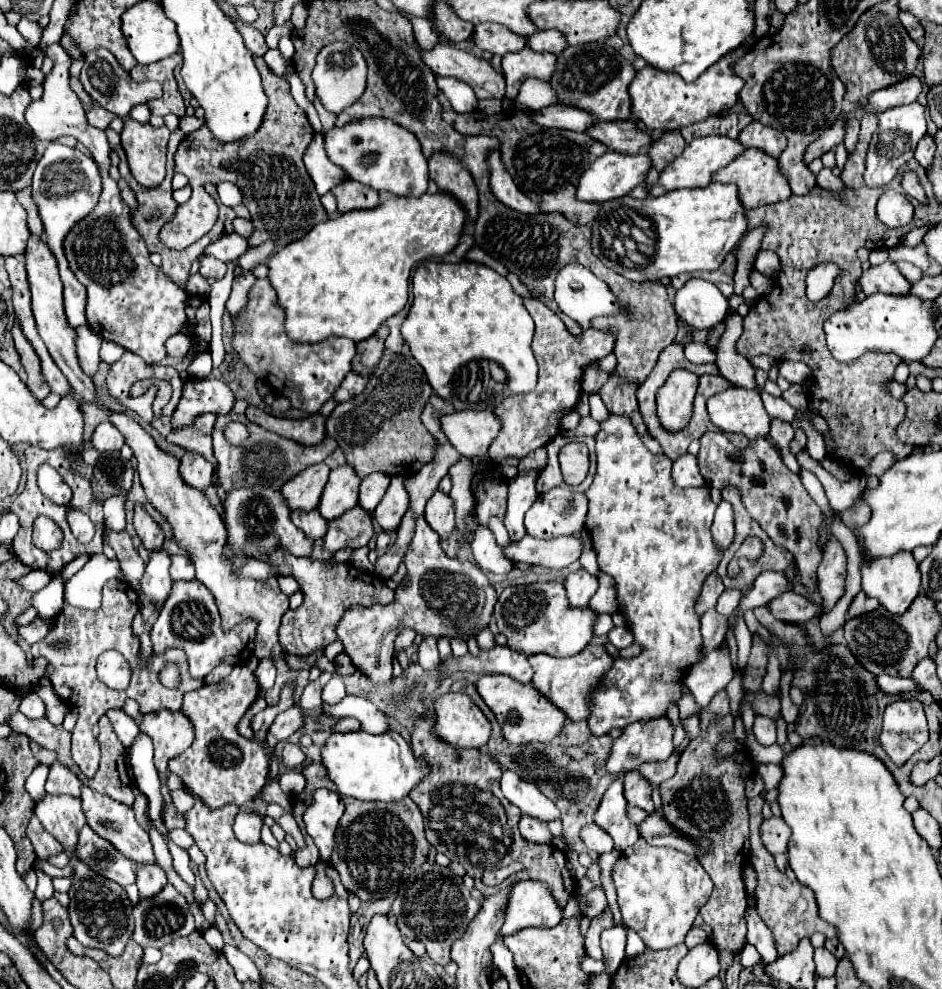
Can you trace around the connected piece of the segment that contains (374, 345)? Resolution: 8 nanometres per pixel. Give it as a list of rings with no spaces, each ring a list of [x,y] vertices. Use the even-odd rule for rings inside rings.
[[[382,324],[378,332],[370,336],[370,340],[364,340],[362,344],[358,344],[358,354],[352,360],[352,372],[358,372],[360,376],[370,376],[374,372],[376,364],[382,358],[386,336],[388,336],[388,326]]]

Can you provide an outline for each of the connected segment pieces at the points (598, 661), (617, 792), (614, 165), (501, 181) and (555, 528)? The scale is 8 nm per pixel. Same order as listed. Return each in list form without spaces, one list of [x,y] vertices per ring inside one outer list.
[[[586,646],[582,652],[578,652],[578,656],[570,656],[564,660],[558,660],[554,656],[530,656],[530,666],[534,670],[532,676],[532,686],[546,696],[556,708],[560,708],[568,720],[586,720],[588,712],[588,696],[590,696],[590,688],[594,688],[594,684],[598,684],[598,680],[602,678],[602,672],[606,672],[606,668],[610,668],[610,660],[612,656],[604,650],[604,646]]]
[[[614,780],[602,796],[602,802],[594,814],[594,822],[614,838],[618,852],[630,848],[638,840],[636,824],[626,816],[626,798],[622,792],[622,780]]]
[[[606,152],[604,156],[596,158],[586,172],[582,174],[578,186],[576,186],[576,198],[582,202],[596,202],[602,204],[606,200],[612,198],[620,198],[630,194],[630,190],[634,190],[638,184],[642,184],[646,180],[646,174],[650,170],[652,162],[646,154],[638,154],[638,156],[618,156],[618,152]]]
[[[490,152],[490,186],[494,196],[506,204],[508,208],[522,212],[522,214],[540,214],[540,206],[536,202],[532,202],[528,196],[524,196],[518,186],[514,184],[512,176],[506,172],[506,168],[502,168],[502,160],[500,160],[500,152]]]
[[[552,488],[550,492],[542,494],[532,508],[526,514],[526,530],[534,538],[550,540],[558,536],[576,536],[582,532],[586,526],[586,512],[588,512],[588,500],[584,492],[574,492],[574,490],[562,490],[562,488]]]

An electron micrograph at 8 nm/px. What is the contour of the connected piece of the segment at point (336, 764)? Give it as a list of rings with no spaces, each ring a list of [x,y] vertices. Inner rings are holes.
[[[364,730],[332,734],[322,746],[322,766],[326,768],[330,780],[338,786],[340,796],[350,796],[362,802],[402,800],[428,772],[426,762],[414,760],[410,744],[406,744],[396,730],[388,730],[378,736]]]

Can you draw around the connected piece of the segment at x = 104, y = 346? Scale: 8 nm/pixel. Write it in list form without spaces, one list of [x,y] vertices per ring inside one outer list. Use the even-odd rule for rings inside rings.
[[[103,340],[100,348],[100,358],[104,362],[112,364],[118,361],[124,352],[124,348],[118,346],[118,344]]]

